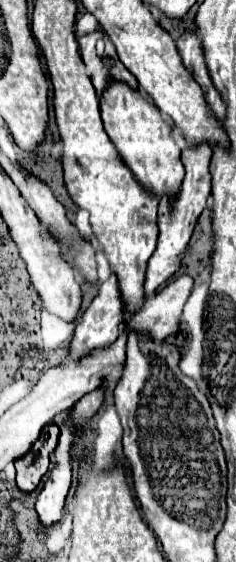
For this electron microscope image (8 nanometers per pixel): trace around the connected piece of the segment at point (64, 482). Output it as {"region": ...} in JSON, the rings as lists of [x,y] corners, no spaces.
{"region":[[[61,426],[59,444],[55,448],[55,466],[45,476],[43,488],[37,496],[35,510],[39,514],[39,522],[43,528],[61,520],[65,496],[71,486],[71,450],[73,450],[75,430],[69,426]]]}

